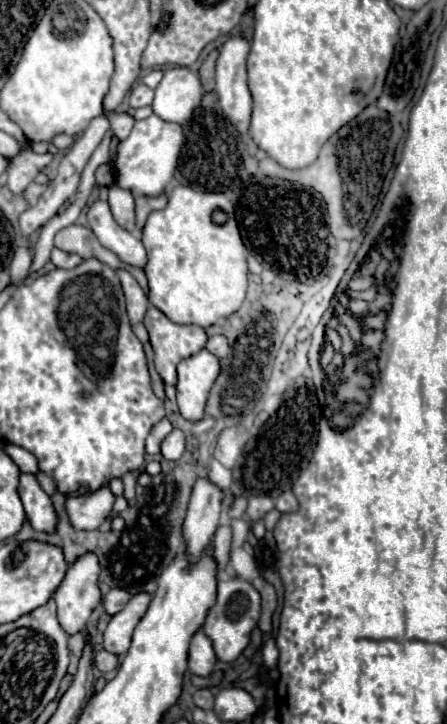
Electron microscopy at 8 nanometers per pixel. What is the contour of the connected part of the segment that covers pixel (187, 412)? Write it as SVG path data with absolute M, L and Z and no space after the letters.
M208 350L182 360L178 364L176 402L182 418L200 420L204 414L208 392L220 372L218 358Z

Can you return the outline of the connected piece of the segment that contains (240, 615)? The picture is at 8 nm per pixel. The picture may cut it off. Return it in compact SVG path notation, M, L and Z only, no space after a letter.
M232 578L226 582L218 582L216 604L206 614L204 632L212 640L216 656L222 662L232 662L248 646L250 632L256 628L258 620L260 620L260 594L258 594L258 590L244 578Z

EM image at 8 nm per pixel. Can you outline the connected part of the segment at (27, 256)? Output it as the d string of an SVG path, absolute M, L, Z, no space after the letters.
M26 246L18 248L14 258L12 258L12 264L10 264L10 278L12 282L18 282L22 284L28 276L28 268L30 268L30 260L32 260L32 254Z

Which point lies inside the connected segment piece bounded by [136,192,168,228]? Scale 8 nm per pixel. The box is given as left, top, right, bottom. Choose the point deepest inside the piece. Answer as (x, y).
(144, 205)

